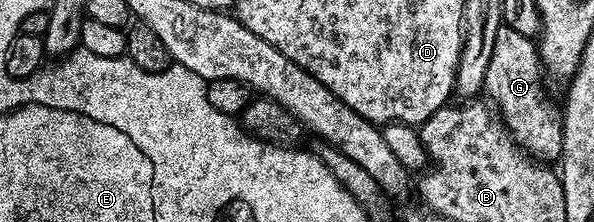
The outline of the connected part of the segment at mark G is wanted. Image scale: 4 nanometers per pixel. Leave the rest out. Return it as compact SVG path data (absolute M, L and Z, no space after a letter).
M501 25L494 39L494 55L490 55L490 67L486 67L483 92L492 96L491 104L512 133L513 141L527 149L533 157L545 163L556 163L562 152L564 126L561 114L552 110L552 101L544 90L544 77L546 70L540 59L537 42L514 31L514 27Z

